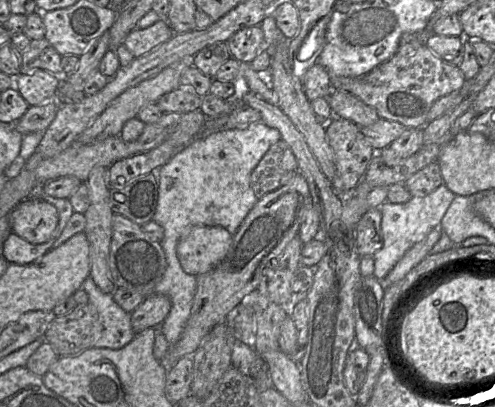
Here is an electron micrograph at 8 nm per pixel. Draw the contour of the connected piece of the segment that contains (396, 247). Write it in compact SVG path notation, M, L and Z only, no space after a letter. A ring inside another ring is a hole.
M441 185L427 195L415 195L406 203L396 204L386 201L381 207L382 234L384 244L373 255L374 276L384 281L394 266L402 259L405 253L415 244L426 238L434 229L440 228L441 222L456 195L446 185Z

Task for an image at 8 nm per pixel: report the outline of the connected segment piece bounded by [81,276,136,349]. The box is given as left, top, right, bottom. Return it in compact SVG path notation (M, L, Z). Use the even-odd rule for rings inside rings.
M91 276L84 280L81 288L88 294L88 304L96 308L102 325L93 347L121 349L127 345L136 335L131 324L131 313L123 310L112 294L101 291Z

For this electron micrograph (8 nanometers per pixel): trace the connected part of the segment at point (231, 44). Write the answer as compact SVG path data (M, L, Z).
M260 25L246 26L231 35L226 43L233 58L250 63L264 50L264 32Z

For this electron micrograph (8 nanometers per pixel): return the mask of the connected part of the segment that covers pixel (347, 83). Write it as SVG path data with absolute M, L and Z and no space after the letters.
M399 45L394 55L373 70L358 77L332 77L333 89L344 90L356 96L374 108L380 118L399 122L407 128L423 128L428 122L428 113L433 103L440 97L459 91L466 79L458 66L452 66L441 60L426 45Z

